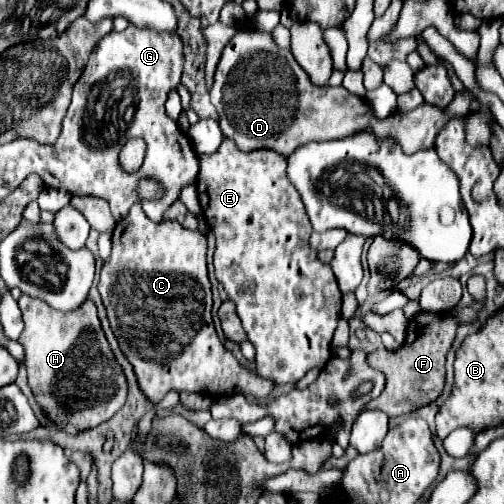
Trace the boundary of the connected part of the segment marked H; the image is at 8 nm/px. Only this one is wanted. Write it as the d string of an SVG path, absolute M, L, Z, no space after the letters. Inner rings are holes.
M23 294L19 300L25 328L19 342L25 348L25 366L33 396L49 420L65 420L81 430L95 428L115 416L127 400L127 378L115 360L101 330L91 298L79 310L61 312L39 298Z

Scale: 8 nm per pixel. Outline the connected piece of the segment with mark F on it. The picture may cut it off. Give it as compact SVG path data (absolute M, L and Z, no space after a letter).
M463 308L459 316L455 316L453 312L447 314L425 314L421 312L417 318L413 318L409 322L409 330L407 330L407 340L405 344L395 350L377 350L373 354L367 356L367 362L371 368L381 370L387 378L387 386L381 392L379 398L371 400L367 404L367 408L377 408L383 410L389 416L403 416L409 414L413 410L417 410L419 406L425 406L429 402L433 402L441 390L443 390L443 382L445 382L445 356L453 344L455 338L455 330L459 324L463 322L473 322L475 320L475 310L473 308Z

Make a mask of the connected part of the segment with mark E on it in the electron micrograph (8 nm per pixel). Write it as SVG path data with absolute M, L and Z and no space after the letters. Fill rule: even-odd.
M225 138L215 154L199 158L199 166L199 202L207 226L217 238L215 276L223 284L229 300L237 304L237 316L257 350L257 374L277 385L295 383L311 368L329 362L331 338L341 318L341 292L331 274L331 266L319 262L315 250L309 248L313 228L299 192L293 190L287 178L287 160L273 150L241 152Z

